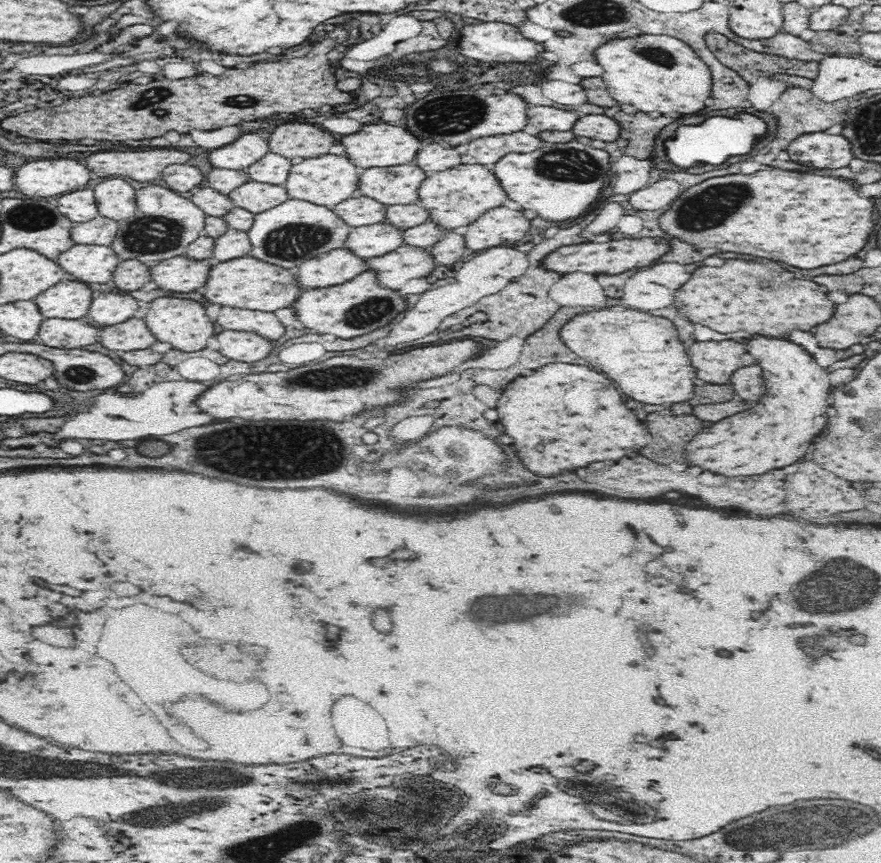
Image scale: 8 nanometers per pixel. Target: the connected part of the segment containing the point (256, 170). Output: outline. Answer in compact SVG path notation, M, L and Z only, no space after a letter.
M270 152L263 156L258 162L247 168L252 180L271 182L272 184L285 184L288 180L291 168L297 162L302 161L302 156L288 158L277 152Z

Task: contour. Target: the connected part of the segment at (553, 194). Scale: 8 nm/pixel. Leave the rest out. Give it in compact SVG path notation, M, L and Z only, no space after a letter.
M574 140L548 143L534 152L509 152L494 166L494 172L508 193L508 196L519 202L523 209L536 210L546 220L568 220L582 216L586 208L590 208L602 194L602 186L606 184L608 174L612 173L608 148L600 149Z

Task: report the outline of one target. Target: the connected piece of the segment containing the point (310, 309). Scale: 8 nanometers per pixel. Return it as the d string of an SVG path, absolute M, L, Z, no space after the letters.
M368 268L342 284L304 289L294 307L304 327L311 331L329 337L352 338L390 324L400 312L408 310L408 302L401 289L381 284L380 272Z

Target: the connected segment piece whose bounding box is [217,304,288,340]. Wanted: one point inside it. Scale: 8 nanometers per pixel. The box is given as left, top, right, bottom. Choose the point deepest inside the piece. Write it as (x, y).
(233, 318)

